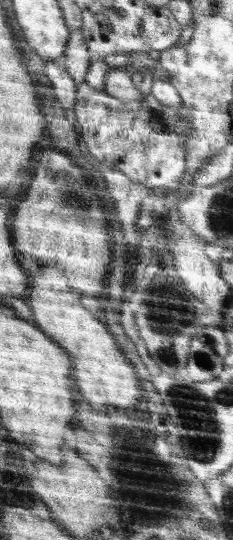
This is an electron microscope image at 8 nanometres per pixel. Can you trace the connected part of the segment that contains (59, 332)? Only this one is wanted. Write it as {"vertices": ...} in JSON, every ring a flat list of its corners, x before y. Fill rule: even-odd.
{"vertices":[[45,265,41,277,35,279,31,291,31,305,35,309,39,325,55,337,77,361,75,379,81,385,81,395,89,401,95,411,107,411,107,407,127,409,135,407,141,401,141,383,135,375,135,367,121,355,115,345,115,339,107,331,105,323,95,319,85,307,81,307,81,293,73,289,64,270]]}

